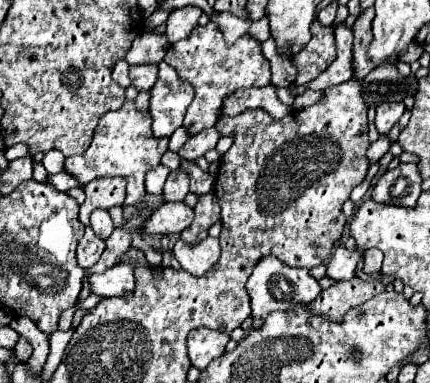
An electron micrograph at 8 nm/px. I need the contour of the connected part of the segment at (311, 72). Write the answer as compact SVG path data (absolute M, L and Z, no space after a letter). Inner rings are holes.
M319 21L311 25L311 41L299 55L293 55L293 65L297 69L295 85L307 85L313 81L327 65L335 59L335 35L333 27L323 27Z

